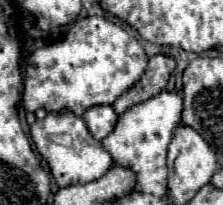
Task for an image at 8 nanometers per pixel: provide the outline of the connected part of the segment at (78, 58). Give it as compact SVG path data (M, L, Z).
M83 17L69 25L63 41L37 49L25 67L23 107L25 111L45 109L49 113L71 111L83 115L95 105L113 105L131 85L137 85L147 69L143 45L121 25L105 17Z

